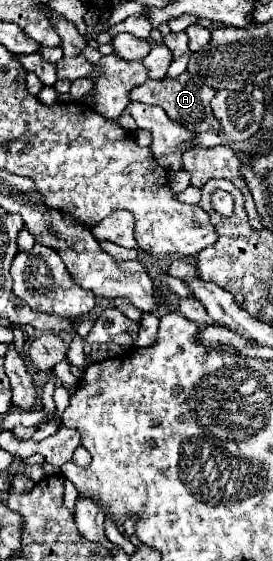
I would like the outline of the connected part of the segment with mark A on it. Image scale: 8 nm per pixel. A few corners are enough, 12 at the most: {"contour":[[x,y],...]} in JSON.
{"contour":[[196,76],[134,86],[130,100],[156,104],[188,132],[222,130]]}

